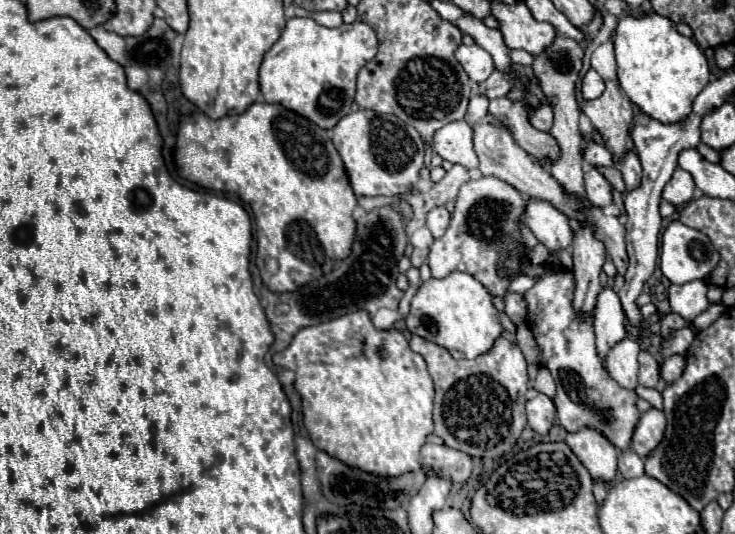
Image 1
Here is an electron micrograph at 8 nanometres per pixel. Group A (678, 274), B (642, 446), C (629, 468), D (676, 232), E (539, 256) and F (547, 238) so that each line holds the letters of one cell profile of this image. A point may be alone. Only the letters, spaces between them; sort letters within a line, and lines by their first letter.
A D
B
C
E
F

